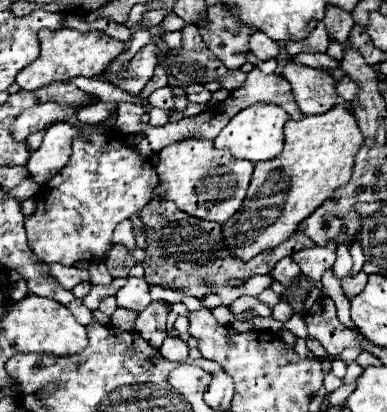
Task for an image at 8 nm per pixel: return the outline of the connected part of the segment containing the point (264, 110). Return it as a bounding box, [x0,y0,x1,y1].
[214,102,290,162]

